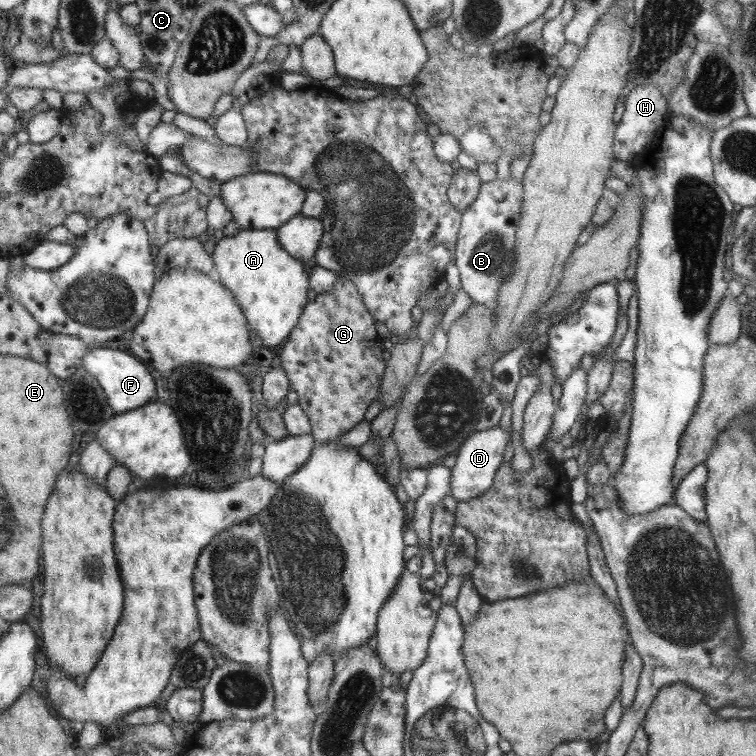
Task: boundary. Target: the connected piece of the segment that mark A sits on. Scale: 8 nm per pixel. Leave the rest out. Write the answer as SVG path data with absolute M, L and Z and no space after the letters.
M275 229L240 230L215 242L211 253L218 281L232 294L266 349L276 352L287 340L307 302L308 274L277 242Z

